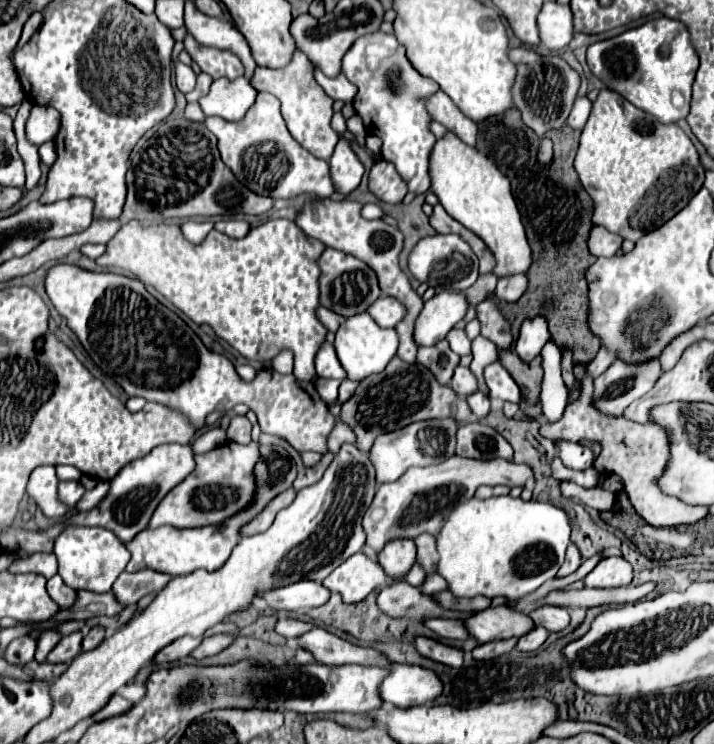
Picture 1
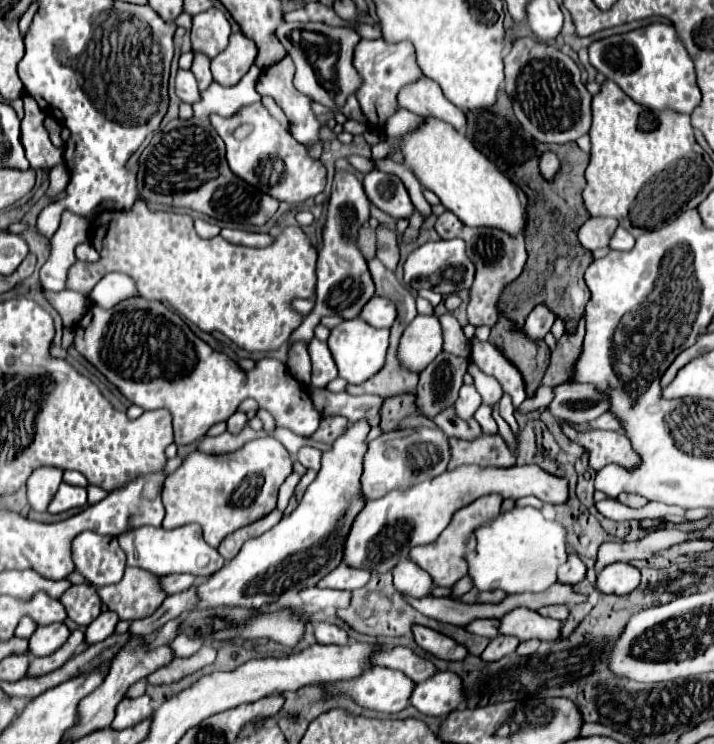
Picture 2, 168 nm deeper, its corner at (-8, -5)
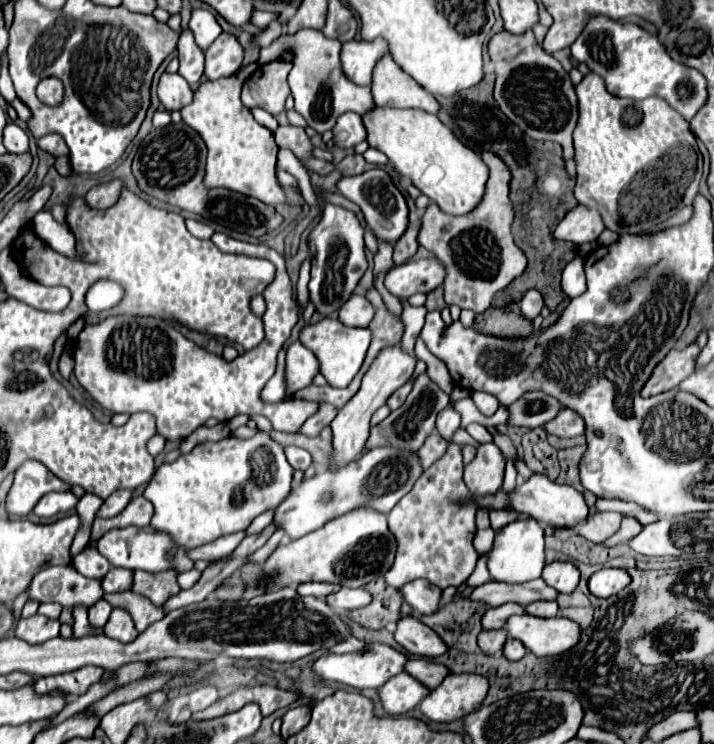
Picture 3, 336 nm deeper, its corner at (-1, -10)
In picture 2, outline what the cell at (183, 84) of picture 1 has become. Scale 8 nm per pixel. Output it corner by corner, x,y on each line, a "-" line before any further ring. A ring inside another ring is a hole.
178,69
176,73
176,95
184,101
184,103
196,103
200,99
200,91
196,85
196,79
190,71

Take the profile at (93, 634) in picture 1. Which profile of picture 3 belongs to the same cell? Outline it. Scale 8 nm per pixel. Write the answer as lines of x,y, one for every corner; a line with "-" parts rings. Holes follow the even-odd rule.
99,600
97,604
93,604
89,608
89,624
93,628
103,628
107,624
111,612
113,612
113,606
109,602
105,602
105,600

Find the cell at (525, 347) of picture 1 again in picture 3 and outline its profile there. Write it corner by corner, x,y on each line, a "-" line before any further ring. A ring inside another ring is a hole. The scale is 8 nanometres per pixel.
529,290
523,296
523,300
519,302
519,308
521,308
523,318
535,320
541,314
541,310
543,310
543,298
541,298
541,294
537,290

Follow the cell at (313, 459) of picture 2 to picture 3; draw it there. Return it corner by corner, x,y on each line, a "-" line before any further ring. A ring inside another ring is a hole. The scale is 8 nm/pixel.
287,446
287,448
285,448
285,456
287,456
289,464
291,464
295,470
303,470
303,472
305,472
305,470
313,464
311,454
309,454
307,450
297,448
297,446

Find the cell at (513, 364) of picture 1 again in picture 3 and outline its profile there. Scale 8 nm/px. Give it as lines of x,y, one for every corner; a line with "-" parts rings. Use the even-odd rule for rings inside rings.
517,304
505,308
489,308
485,314
477,314
475,326
477,332
499,338
527,338
533,334
533,326
519,312

